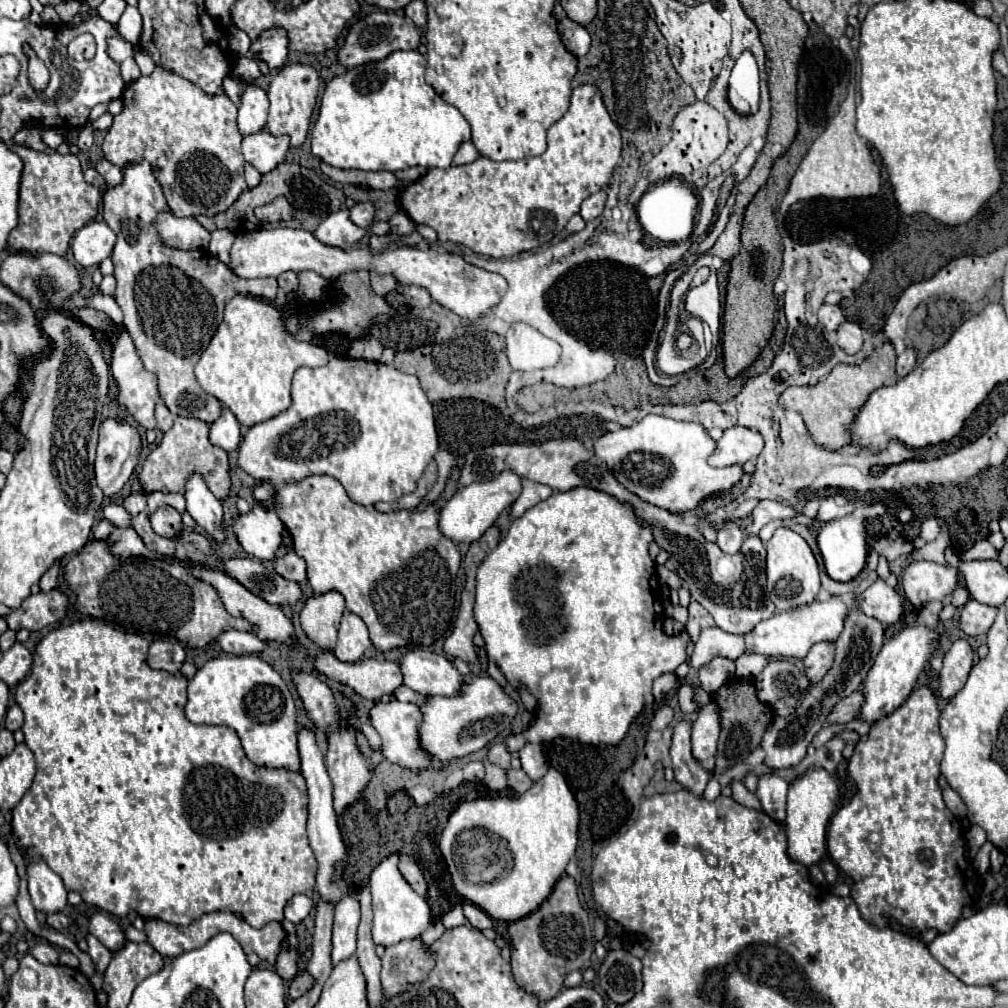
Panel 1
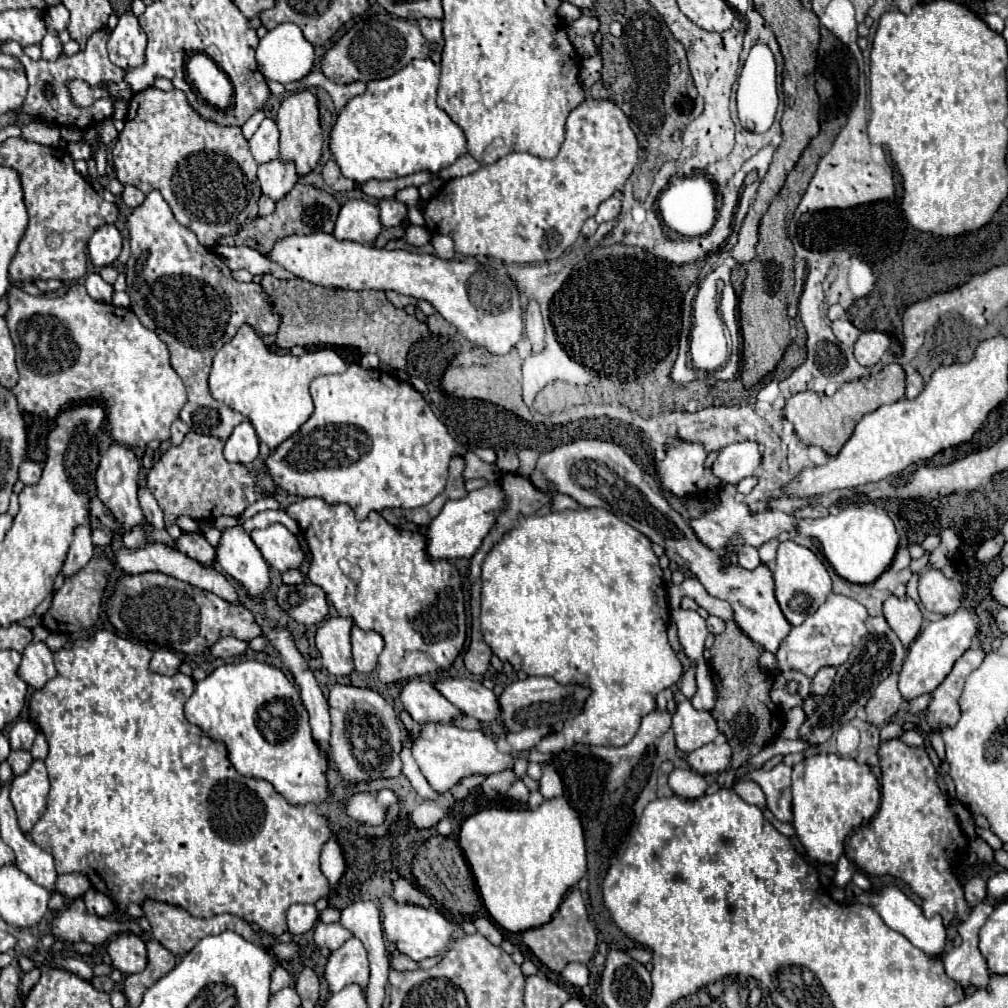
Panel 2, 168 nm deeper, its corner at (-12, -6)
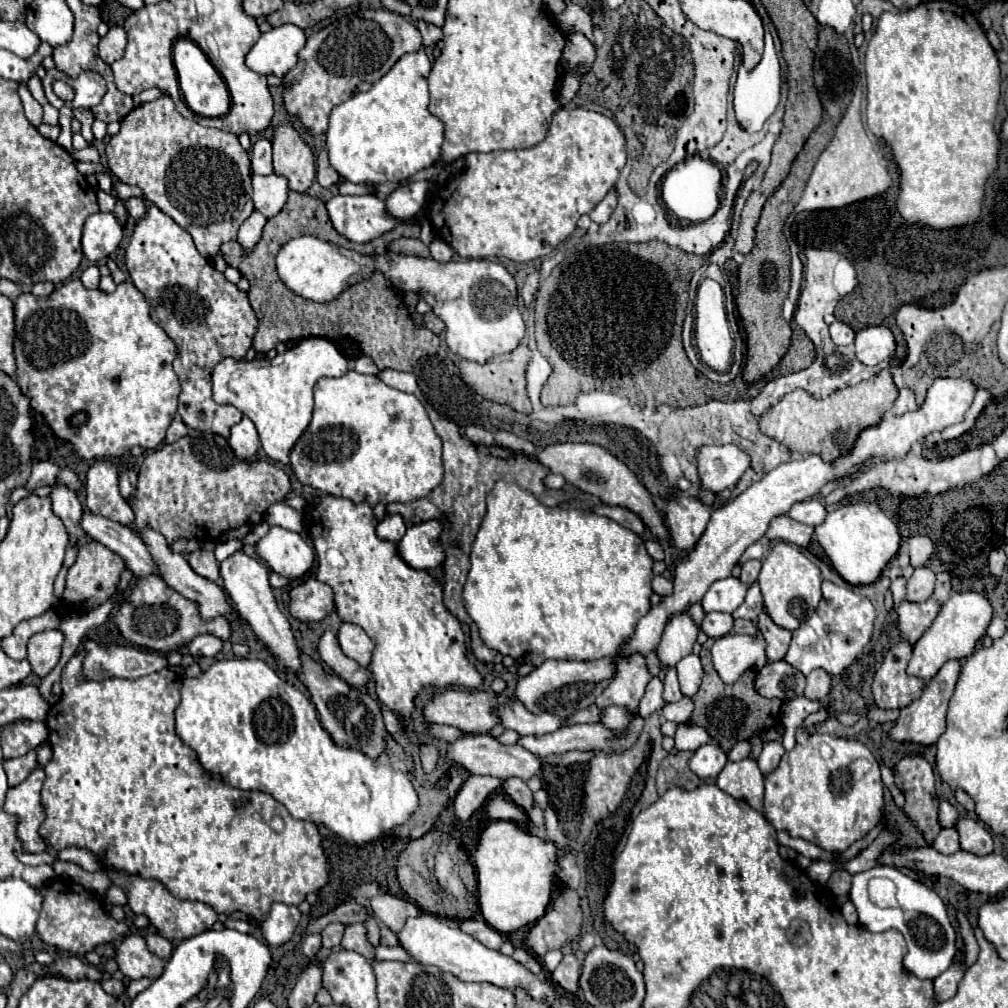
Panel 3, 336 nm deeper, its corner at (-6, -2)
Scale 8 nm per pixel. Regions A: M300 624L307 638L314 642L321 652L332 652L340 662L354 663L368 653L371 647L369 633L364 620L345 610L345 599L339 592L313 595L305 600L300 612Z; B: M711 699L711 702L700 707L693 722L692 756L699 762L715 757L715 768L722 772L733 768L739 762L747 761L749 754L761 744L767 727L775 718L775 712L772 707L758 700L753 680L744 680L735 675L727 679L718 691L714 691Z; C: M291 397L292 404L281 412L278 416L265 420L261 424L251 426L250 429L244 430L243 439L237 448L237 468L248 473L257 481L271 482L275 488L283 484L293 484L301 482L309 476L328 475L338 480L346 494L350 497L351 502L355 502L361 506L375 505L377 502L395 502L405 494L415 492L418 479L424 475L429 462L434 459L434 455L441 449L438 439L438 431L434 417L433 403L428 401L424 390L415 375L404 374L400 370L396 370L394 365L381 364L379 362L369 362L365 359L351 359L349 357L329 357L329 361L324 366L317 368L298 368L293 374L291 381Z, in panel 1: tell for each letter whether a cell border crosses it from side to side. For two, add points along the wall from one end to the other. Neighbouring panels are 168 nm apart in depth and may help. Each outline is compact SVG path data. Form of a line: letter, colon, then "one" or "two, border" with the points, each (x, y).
A: two, border (345, 610), (339, 622), (333, 652)
B: two, border (712, 700), (718, 711), (719, 721), (715, 756)
C: one

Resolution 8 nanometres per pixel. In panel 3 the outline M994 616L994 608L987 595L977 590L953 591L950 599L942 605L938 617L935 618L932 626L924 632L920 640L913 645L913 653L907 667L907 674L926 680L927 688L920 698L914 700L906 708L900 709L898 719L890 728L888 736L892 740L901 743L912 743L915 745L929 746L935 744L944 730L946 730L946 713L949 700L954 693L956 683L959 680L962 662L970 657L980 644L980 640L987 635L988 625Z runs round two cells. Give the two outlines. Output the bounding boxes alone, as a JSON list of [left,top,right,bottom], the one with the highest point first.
[[907,590,994,682],[888,660,962,746]]

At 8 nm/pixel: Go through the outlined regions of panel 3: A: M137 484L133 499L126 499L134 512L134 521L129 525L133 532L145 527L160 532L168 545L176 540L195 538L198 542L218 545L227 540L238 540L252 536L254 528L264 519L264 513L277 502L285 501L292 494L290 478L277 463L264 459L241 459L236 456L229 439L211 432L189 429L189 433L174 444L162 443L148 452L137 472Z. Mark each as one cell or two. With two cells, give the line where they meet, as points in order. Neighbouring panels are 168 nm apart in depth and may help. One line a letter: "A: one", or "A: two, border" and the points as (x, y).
A: one

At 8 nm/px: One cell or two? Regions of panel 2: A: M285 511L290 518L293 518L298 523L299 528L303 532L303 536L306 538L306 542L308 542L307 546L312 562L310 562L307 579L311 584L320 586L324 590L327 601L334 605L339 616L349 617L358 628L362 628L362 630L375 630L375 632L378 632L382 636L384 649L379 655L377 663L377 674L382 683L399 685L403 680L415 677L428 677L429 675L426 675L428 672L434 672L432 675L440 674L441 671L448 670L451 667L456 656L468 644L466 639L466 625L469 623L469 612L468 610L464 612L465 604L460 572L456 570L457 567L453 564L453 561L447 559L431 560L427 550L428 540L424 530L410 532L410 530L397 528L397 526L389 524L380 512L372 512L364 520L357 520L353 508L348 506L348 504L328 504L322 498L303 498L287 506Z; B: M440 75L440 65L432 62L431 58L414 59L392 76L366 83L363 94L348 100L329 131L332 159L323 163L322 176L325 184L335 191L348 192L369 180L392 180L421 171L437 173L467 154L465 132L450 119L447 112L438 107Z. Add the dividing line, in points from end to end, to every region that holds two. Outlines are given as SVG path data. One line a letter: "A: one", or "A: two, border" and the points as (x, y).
A: one
B: two, border (332, 158), (340, 171), (358, 185)

